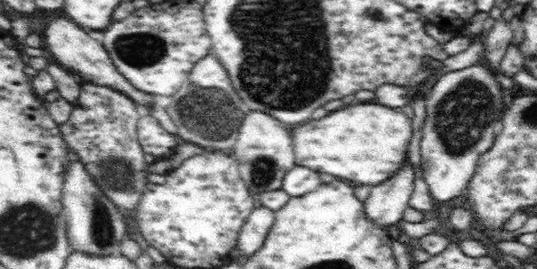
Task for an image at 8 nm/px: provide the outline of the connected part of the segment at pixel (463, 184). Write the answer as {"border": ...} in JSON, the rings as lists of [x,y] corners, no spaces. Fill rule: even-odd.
{"border":[[[483,59],[465,69],[458,71],[451,69],[437,80],[431,93],[425,98],[426,117],[425,124],[421,127],[423,177],[436,203],[448,203],[469,187],[477,171],[477,161],[481,159],[483,153],[489,151],[495,137],[503,129],[501,115],[505,113],[505,100],[503,100],[503,87],[497,81],[496,73]]]}

